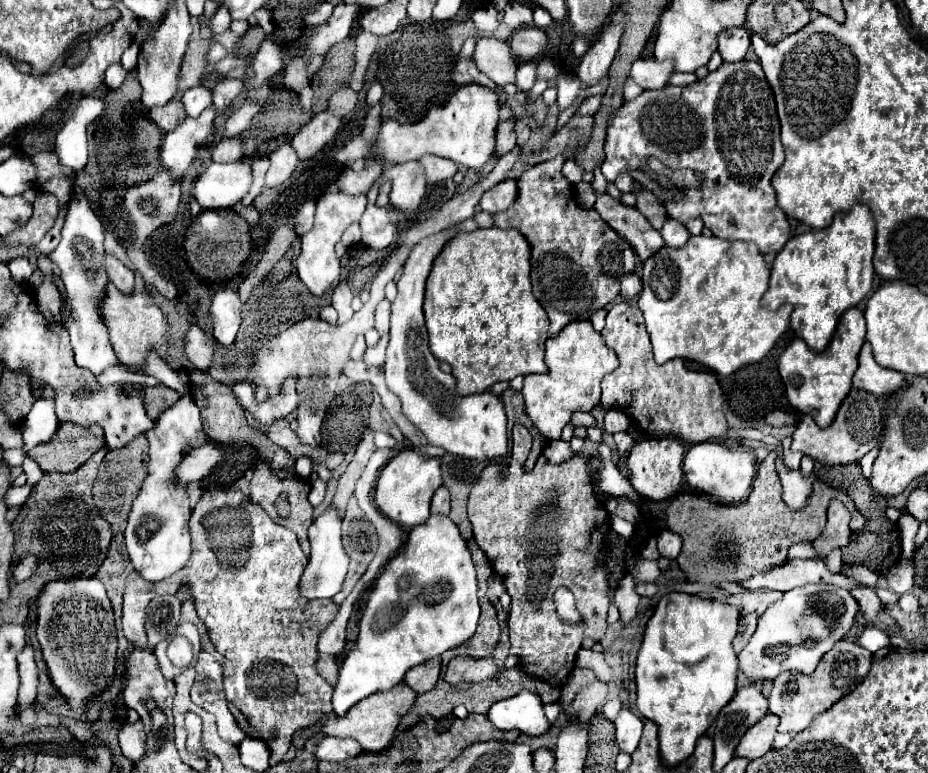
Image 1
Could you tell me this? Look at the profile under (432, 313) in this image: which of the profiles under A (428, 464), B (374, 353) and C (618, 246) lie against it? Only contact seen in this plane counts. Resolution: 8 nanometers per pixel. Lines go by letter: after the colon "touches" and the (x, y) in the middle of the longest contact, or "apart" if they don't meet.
A: apart
B: apart
C: touches (530, 273)

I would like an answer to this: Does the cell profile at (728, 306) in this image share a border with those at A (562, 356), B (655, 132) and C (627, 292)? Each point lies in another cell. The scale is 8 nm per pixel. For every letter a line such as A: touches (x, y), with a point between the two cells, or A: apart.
A: apart
B: touches (740, 240)
C: touches (641, 290)

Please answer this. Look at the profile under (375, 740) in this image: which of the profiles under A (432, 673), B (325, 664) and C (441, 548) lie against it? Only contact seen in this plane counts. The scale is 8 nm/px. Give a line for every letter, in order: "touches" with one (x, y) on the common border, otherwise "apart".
A: touches (410, 688)
B: apart
C: touches (369, 695)

